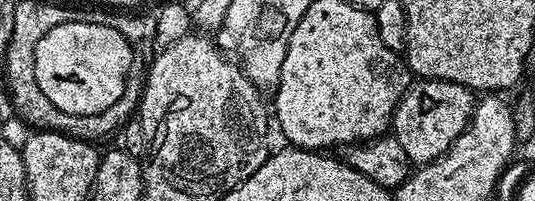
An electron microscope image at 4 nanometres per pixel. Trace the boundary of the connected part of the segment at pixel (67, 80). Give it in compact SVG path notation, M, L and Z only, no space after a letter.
M66 22L60 27L52 27L52 31L48 31L48 35L40 39L40 43L36 43L36 83L40 83L40 91L44 91L44 95L48 95L48 99L52 99L56 107L60 107L60 111L81 117L97 117L98 113L110 107L123 94L125 77L134 60L135 50L111 24Z

